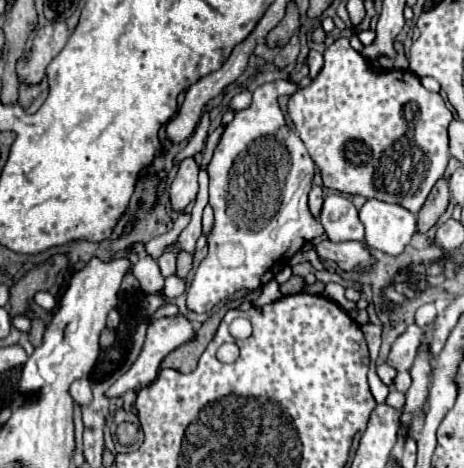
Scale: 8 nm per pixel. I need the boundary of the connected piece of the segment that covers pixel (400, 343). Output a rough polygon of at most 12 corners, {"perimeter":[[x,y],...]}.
{"perimeter":[[417,323],[393,343],[387,363],[397,371],[411,367],[423,337]]}

